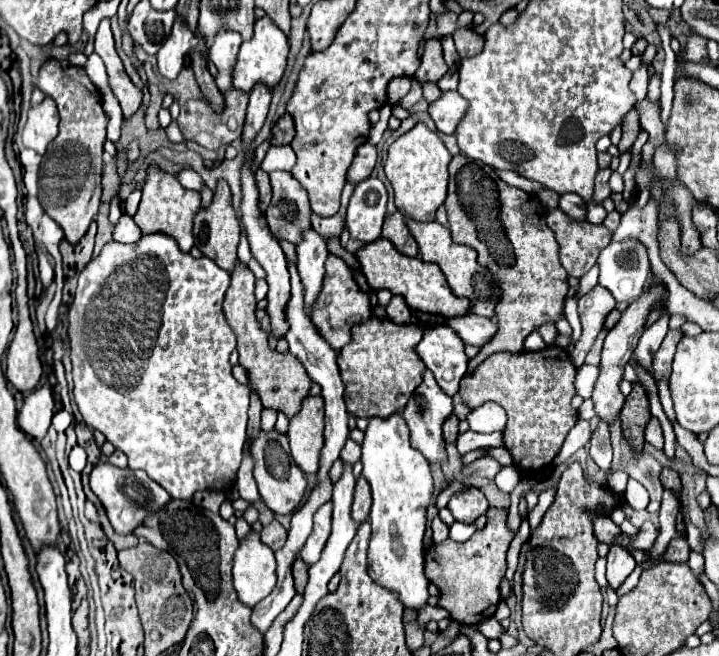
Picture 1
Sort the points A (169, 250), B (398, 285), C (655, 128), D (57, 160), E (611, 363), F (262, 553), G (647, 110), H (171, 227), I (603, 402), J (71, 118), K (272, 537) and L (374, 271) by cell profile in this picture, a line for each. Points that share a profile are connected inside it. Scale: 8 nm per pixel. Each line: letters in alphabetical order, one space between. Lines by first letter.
A
B L
C G
D J
E I
F
H
K

